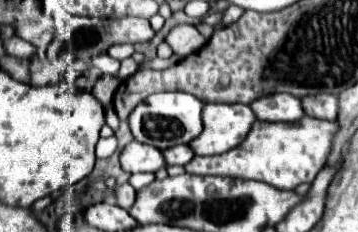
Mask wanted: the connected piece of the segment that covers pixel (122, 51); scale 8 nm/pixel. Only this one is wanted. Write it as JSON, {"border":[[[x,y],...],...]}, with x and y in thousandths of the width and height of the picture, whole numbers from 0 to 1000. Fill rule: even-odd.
{"border":[[[316,194],[299,228],[304,228],[316,254],[344,263],[349,246],[366,246],[366,237],[372,237],[372,194]]]}

